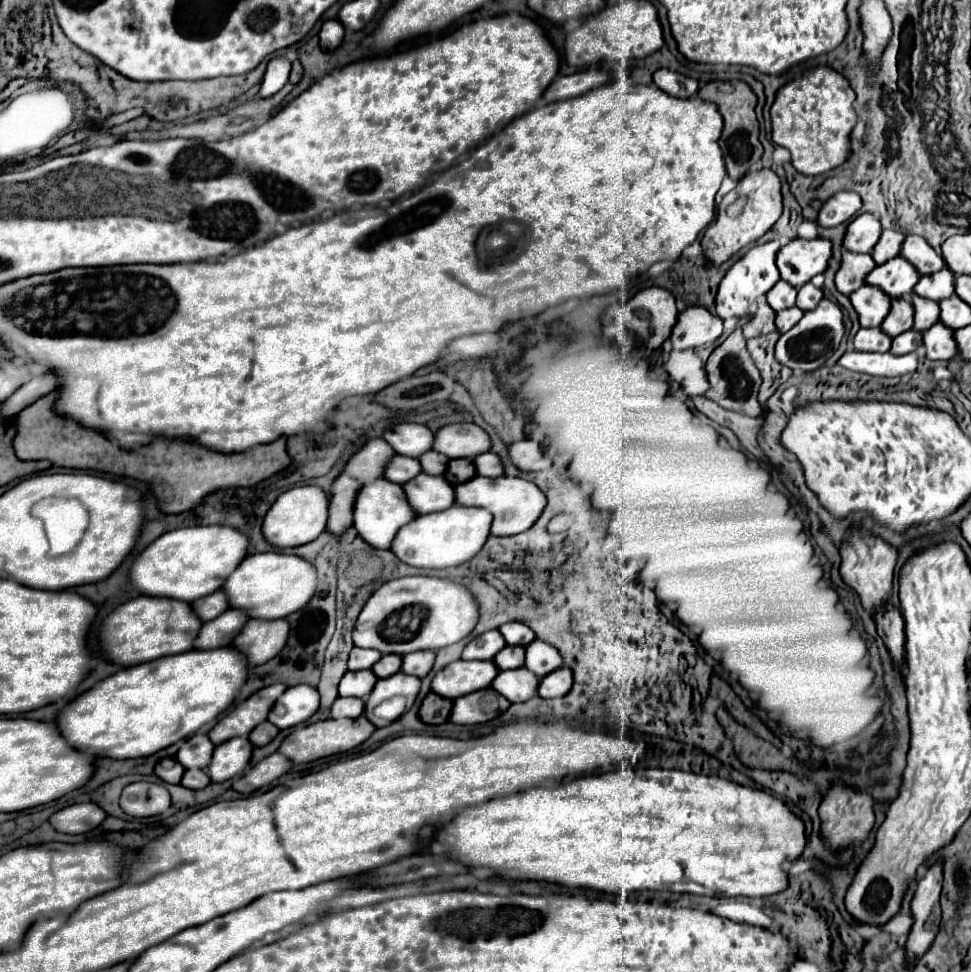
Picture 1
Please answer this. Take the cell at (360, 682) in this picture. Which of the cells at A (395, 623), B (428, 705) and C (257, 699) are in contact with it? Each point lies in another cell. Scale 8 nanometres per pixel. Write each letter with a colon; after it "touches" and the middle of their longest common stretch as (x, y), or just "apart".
A: apart
B: apart
C: apart

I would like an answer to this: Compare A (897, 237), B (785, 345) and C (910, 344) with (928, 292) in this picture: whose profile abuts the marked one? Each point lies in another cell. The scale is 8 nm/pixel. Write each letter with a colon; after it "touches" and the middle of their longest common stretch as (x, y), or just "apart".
A: apart
B: apart
C: apart

